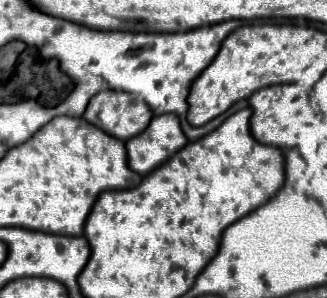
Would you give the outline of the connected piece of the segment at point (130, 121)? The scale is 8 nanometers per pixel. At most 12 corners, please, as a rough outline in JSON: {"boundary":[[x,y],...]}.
{"boundary":[[104,90],[82,118],[110,136],[144,132],[152,110],[128,92]]}

